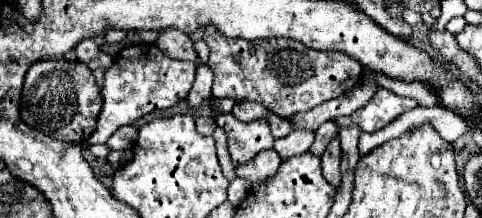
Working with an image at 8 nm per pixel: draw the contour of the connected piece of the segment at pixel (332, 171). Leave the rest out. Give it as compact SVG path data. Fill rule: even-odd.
M333 138L325 150L325 154L321 156L323 160L323 176L327 178L327 182L331 182L333 186L340 186L341 184L341 147L339 138Z

